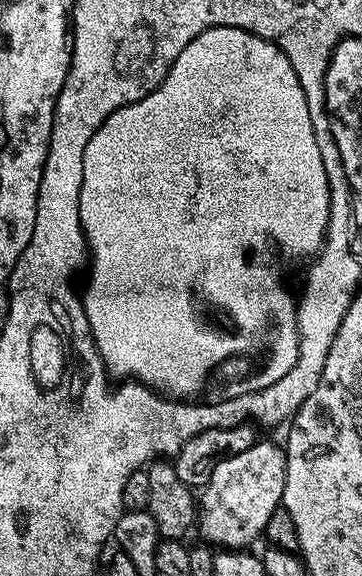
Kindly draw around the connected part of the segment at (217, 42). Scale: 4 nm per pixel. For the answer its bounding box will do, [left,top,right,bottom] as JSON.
[80,27,330,399]

